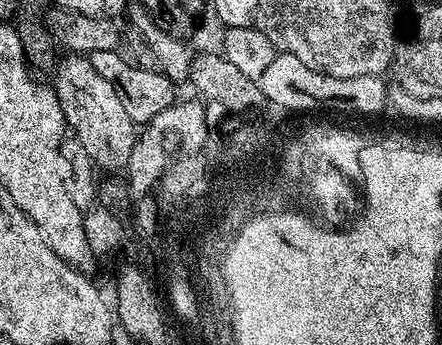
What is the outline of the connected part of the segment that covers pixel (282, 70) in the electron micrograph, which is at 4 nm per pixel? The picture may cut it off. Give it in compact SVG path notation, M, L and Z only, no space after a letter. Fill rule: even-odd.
M278 53L277 58L271 62L267 72L263 72L265 91L269 97L276 98L278 105L291 106L318 106L321 112L333 106L338 110L344 107L347 111L365 110L369 116L380 115L383 104L391 99L391 92L385 87L385 78L382 75L352 76L340 79L337 76L325 75L323 72L307 68L296 56Z

